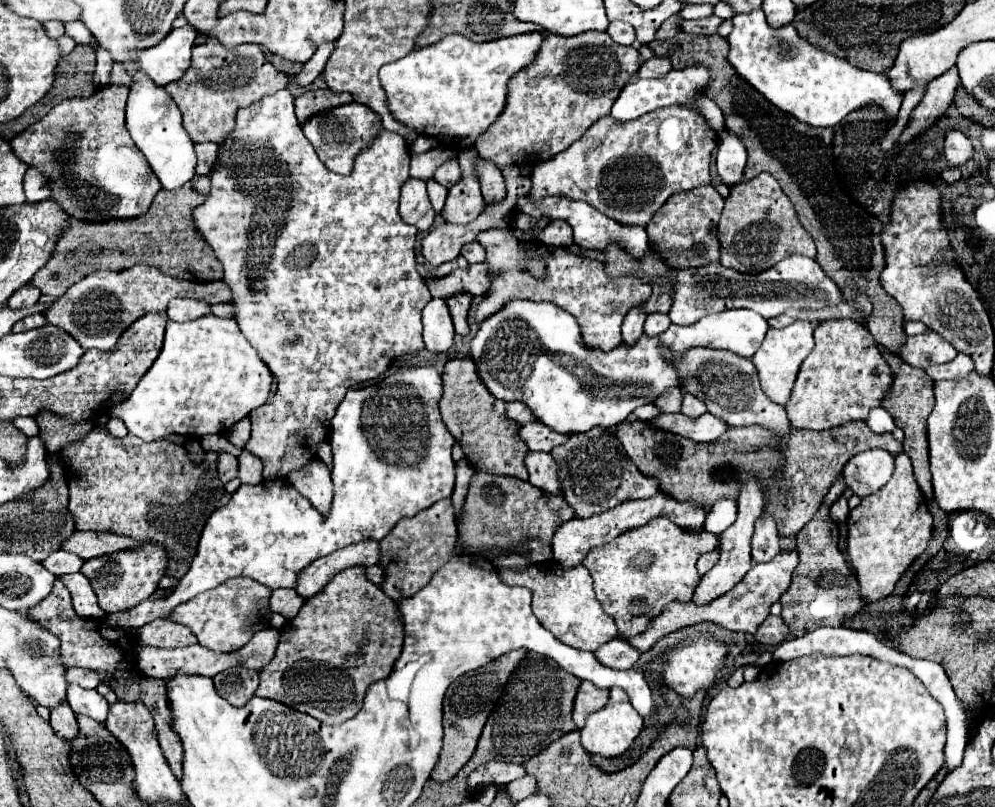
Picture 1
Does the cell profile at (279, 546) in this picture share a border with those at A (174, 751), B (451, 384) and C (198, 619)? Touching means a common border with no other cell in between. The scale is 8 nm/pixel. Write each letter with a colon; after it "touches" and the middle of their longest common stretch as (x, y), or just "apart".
A: touches (117, 626)
B: touches (440, 412)
C: touches (220, 584)

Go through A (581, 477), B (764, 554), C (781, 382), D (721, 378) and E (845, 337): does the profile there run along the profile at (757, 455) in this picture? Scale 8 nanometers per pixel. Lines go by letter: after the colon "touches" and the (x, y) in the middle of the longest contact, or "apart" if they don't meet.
A: touches (633, 461)
B: touches (775, 524)
C: apart
D: touches (762, 427)
E: touches (827, 428)

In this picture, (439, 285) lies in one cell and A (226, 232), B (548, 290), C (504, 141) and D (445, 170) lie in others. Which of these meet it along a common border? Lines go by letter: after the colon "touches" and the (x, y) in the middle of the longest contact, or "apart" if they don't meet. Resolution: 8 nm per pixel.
A: touches (428, 288)
B: touches (489, 277)
C: apart
D: apart

